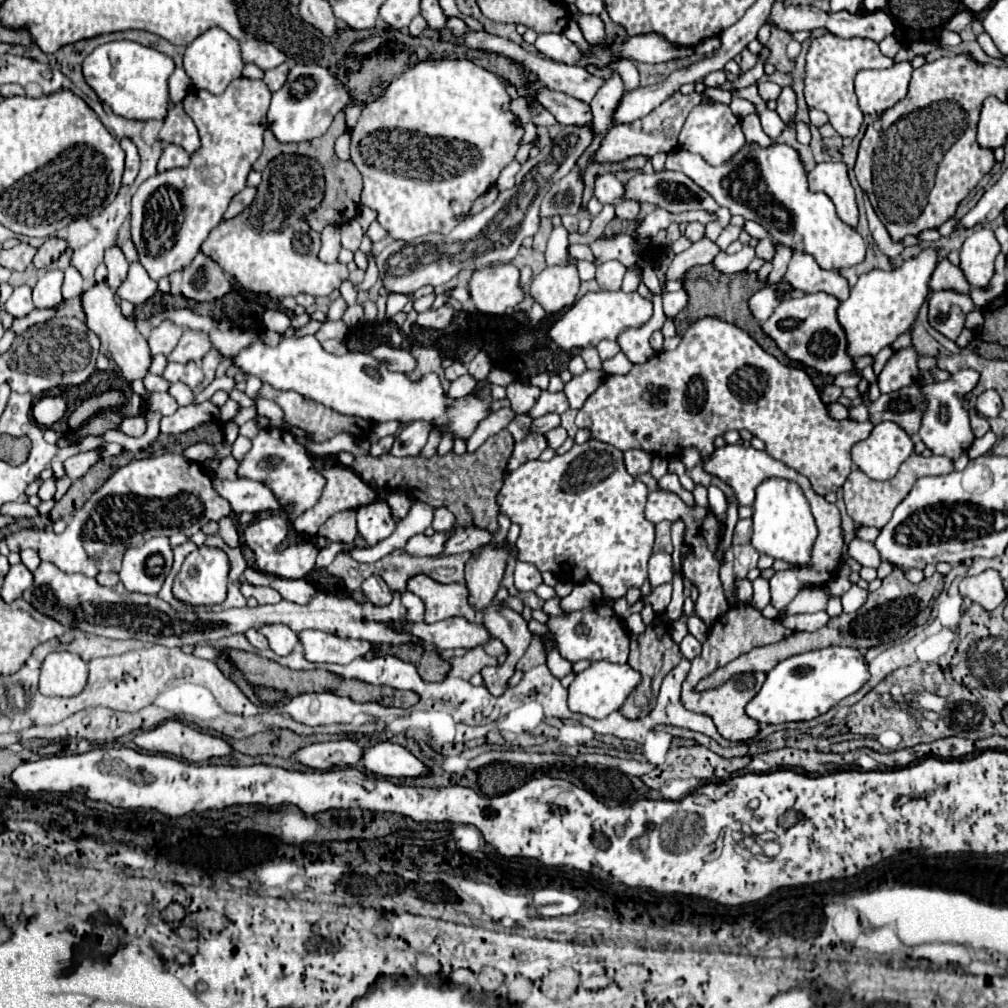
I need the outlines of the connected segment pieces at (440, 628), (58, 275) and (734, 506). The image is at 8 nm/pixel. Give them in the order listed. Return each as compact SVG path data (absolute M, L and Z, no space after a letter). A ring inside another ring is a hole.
M446 618L442 622L426 624L418 622L406 628L410 634L424 642L424 648L436 646L444 648L466 648L472 650L476 646L484 646L492 640L490 630L484 624L468 622L466 618Z
M48 270L38 284L34 286L34 306L36 308L52 308L62 302L62 270Z
M735 497L732 498L732 500L728 504L727 508L727 518L725 522L725 530L724 530L724 536L723 536L723 553L724 553L731 547L732 545L732 539L733 539L733 532L734 528L738 522L739 516L738 516L738 503Z

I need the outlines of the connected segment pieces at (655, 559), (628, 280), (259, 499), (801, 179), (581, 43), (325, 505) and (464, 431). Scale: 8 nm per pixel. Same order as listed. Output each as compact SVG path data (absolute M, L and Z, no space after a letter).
M654 552L650 562L648 562L648 580L656 588L664 582L674 580L674 566L672 566L672 556L668 552Z
M636 264L636 266L628 268L628 272L624 276L624 282L622 282L622 290L624 292L634 292L638 288L638 284L640 284L640 274L638 274L638 264Z
M212 474L210 480L214 482L214 490L218 490L218 494L222 494L222 498L230 502L232 512L236 514L242 514L242 512L256 514L262 510L274 510L274 512L284 510L274 498L274 494L262 482L254 482L246 478L222 480L216 474Z
M748 142L742 150L738 150L734 162L722 166L710 166L702 156L686 150L672 150L666 160L666 170L684 172L720 206L726 206L732 214L740 214L744 220L762 224L776 242L792 250L798 250L800 246L826 270L838 272L840 268L848 268L864 260L866 246L862 236L838 218L834 204L826 194L810 192L798 150L788 144L762 148Z
M570 22L568 24L568 28L564 30L564 34L566 34L566 38L570 38L584 54L588 54L590 50L588 50L588 44L586 44L586 40L584 40L584 36L582 36L582 32L580 32L580 26L576 24L576 22Z
M318 466L318 470L326 478L326 486L322 490L322 498L310 510L314 510L312 514L316 516L320 526L338 512L368 506L370 502L376 502L380 498L380 494L374 488L362 482L362 478L358 478L358 474L354 474L354 470L346 466L338 468Z
M290 336L282 338L278 346L264 344L262 338L232 356L232 364L246 376L258 376L276 390L294 390L306 398L312 398L340 414L366 418L372 422L400 420L410 424L414 420L430 420L444 432L456 434L456 438L468 440L476 430L478 422L490 414L490 390L484 388L480 396L464 396L460 400L444 394L436 374L424 376L420 382L412 382L406 374L390 372L384 364L374 360L370 354L346 352L344 356L330 354L322 348L316 336Z

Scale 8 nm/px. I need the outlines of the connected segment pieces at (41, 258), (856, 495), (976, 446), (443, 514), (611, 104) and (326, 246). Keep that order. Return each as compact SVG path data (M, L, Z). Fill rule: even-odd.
M50 238L50 240L46 240L38 248L38 252L34 256L34 262L32 262L34 268L48 268L54 260L58 260L58 256L64 250L66 250L66 240L62 240L62 238Z
M912 454L898 470L898 474L892 478L892 480L886 480L886 482L876 482L872 478L868 478L862 470L854 468L846 482L844 482L844 502L846 502L846 510L848 514L854 518L856 524L862 524L862 526L876 526L876 528L882 528L890 518L892 518L892 512L894 512L894 506L898 506L898 502L902 502L902 498L906 498L906 494L912 490L914 482L922 476L938 476L938 474L950 474L954 470L952 466L952 460L946 458L946 456L930 456L930 458L924 458L920 454Z
M990 430L982 438L977 438L973 442L972 446L967 451L970 459L975 459L992 449L992 446L996 443L997 436Z
M444 506L438 508L436 514L434 514L432 528L434 528L436 532L444 532L444 534L448 534L448 532L454 530L454 526L456 526L456 518L454 518L454 514L452 514L448 508L444 508Z
M612 72L612 78L600 88L600 92L598 92L598 94L594 96L594 100L590 102L592 114L594 114L594 126L596 126L594 134L596 134L596 138L594 138L592 146L590 146L590 148L580 156L580 160L578 160L578 166L580 166L582 170L586 170L588 158L598 150L602 138L604 138L606 132L610 130L610 126L612 126L612 114L614 114L614 110L616 110L620 98L622 98L622 94L624 94L622 78L620 78L618 72Z
M326 226L322 230L322 248L320 248L320 260L322 262L336 262L340 252L340 228L338 226Z

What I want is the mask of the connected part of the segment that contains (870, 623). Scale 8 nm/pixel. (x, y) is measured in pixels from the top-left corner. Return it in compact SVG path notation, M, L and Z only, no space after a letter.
M894 570L890 576L884 578L882 586L872 592L874 602L866 602L858 612L854 614L840 614L836 618L830 618L830 622L814 632L794 632L790 638L764 646L764 648L754 648L738 658L750 658L750 654L754 652L760 658L790 658L794 654L802 654L802 652L810 652L810 650L818 650L818 648L826 648L826 646L852 646L858 650L868 650L872 646L880 646L880 644L890 644L894 640L900 640L902 636L906 636L906 632L914 626L920 626L920 608L922 608L922 624L930 618L932 612L932 604L938 598L938 594L944 588L944 580L942 574L934 572L930 578L924 578L920 584L912 584L908 588L908 580L904 578L904 574L900 570Z

